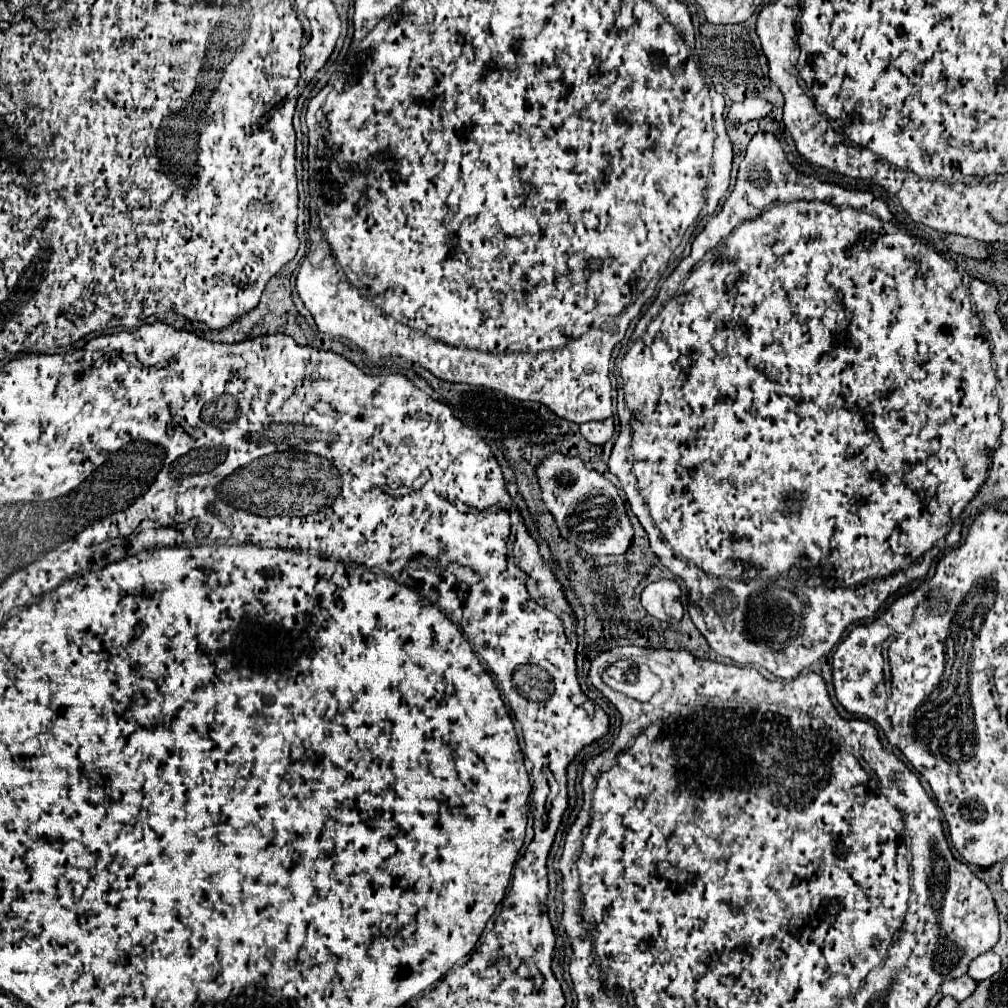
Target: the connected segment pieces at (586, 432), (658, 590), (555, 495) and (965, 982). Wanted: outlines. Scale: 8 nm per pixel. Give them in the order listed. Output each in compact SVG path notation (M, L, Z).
M608 418L606 422L586 422L580 426L580 434L596 446L604 446L614 436L614 422Z
M658 580L648 584L640 594L640 602L650 616L662 622L678 624L682 620L684 608L680 604L680 586L674 580Z
M552 454L538 468L538 482L540 482L540 490L542 490L542 500L544 500L546 508L552 512L552 516L556 518L560 534L566 540L570 540L572 544L576 544L578 548L582 548L584 552L594 554L594 556L598 556L598 554L624 554L628 550L628 546L632 542L632 534L634 534L632 524L626 516L626 508L624 508L624 502L622 502L618 490L602 474L588 470L580 458Z
M960 976L960 978L956 978L956 980L946 980L946 982L940 986L940 992L942 992L944 996L952 996L952 998L956 998L958 1002L962 1002L962 1000L966 1000L966 998L976 990L976 986L978 986L978 982L972 980L970 976Z

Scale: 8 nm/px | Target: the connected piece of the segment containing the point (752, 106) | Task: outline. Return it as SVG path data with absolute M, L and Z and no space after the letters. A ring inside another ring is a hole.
M746 98L742 102L732 104L728 118L732 122L750 122L750 120L758 120L768 116L772 110L772 104L764 98Z

